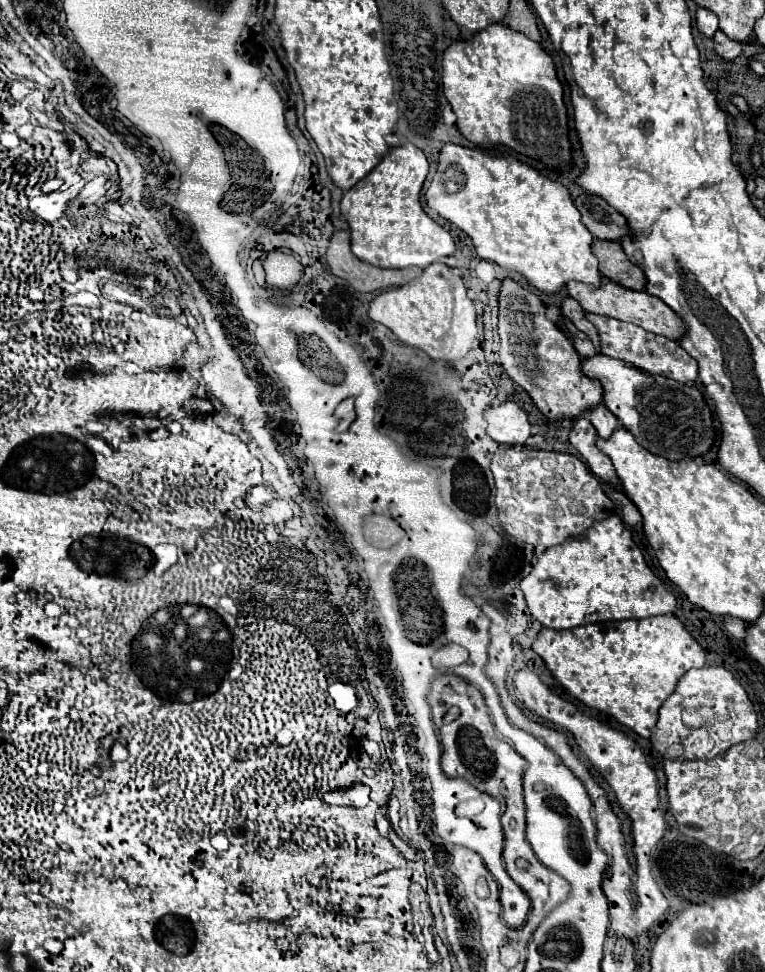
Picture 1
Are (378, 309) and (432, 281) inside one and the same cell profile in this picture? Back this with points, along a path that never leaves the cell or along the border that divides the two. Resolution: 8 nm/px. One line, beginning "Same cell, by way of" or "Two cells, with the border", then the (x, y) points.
Same cell, by way of (398, 294)

